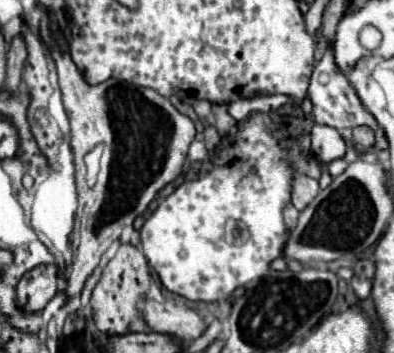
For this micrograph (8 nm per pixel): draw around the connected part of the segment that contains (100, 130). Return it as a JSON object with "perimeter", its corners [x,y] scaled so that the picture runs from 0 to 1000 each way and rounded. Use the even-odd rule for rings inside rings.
{"perimeter":[[[129,119],[124,153],[145,187],[150,249],[155,249],[160,295],[165,295],[165,312],[175,329],[180,425],[185,425],[185,448],[190,448],[190,510],[195,510],[195,550],[201,550],[201,589],[195,589],[185,680],[180,680],[185,771],[180,771],[180,788],[170,793],[175,799],[170,839],[185,844],[206,827],[221,782],[251,754],[251,737],[272,714],[272,703],[292,680],[302,680],[312,646],[332,640],[343,629],[343,618],[353,606],[363,606],[373,595],[373,584],[393,567],[404,538],[419,533],[429,516],[439,516],[459,493],[459,476],[464,476],[470,442],[475,442],[475,419],[495,397],[495,351],[485,346],[485,334],[459,323],[429,289],[429,278],[409,272],[388,249],[353,249],[353,244],[302,232],[302,227],[272,227],[246,244],[226,244],[211,227],[211,215],[201,210],[201,198],[190,193],[175,147],[150,147],[145,125]],[[251,402],[266,408],[266,425],[256,442],[256,487],[246,499],[241,527],[221,533],[211,442],[216,442],[221,419],[231,419],[226,408],[251,408]]]}

